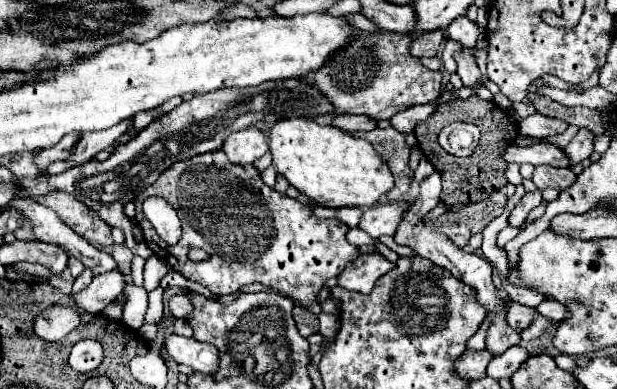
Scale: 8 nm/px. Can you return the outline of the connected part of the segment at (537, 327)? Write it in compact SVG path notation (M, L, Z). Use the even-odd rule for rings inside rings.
M539 313L535 315L535 321L521 333L521 337L523 339L527 339L527 341L531 341L531 339L537 339L541 333L543 333L543 329L549 325L549 323L553 323L553 321L549 321L549 319L545 319L545 317L541 317Z

